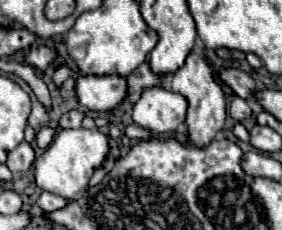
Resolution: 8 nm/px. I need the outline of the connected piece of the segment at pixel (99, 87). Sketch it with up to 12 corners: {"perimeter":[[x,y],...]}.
{"perimeter":[[79,77],[79,103],[91,111],[119,109],[127,79]]}

